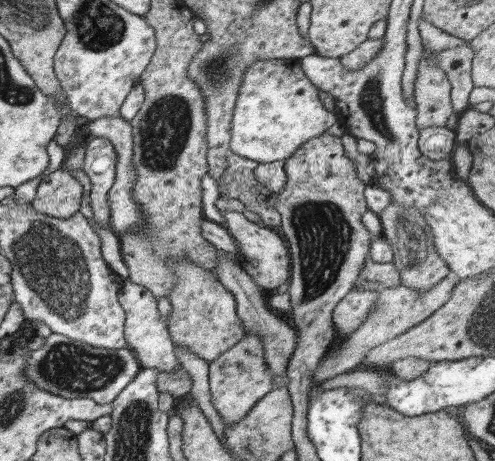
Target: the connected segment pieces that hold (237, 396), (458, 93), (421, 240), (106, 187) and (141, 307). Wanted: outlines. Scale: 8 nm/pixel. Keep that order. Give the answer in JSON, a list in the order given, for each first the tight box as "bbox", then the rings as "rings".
[{"bbox":[209,334,275,425],"rings":[[[245,334],[230,350],[210,361],[209,385],[214,407],[226,425],[234,425],[246,417],[256,402],[275,389],[261,340],[253,334]]]},{"bbox":[438,41,474,114],"rings":[[[469,41],[466,45],[442,50],[438,54],[438,67],[444,70],[450,81],[452,106],[458,114],[470,108],[469,96],[474,87],[471,77],[473,59],[474,51]]]},{"bbox":[379,202,449,292],"rings":[[[390,202],[379,215],[382,236],[393,248],[393,262],[401,274],[401,284],[424,292],[436,286],[449,273],[448,265],[440,258],[433,245],[433,236],[423,216],[417,210],[408,210]]]},{"bbox":[81,137,115,229],"rings":[[[90,137],[85,147],[85,159],[81,164],[81,169],[86,172],[92,183],[88,201],[94,213],[94,220],[107,229],[111,229],[111,210],[107,195],[115,181],[115,149],[108,138]]]},{"bbox":[118,279,182,374],"rings":[[[128,279],[123,281],[122,288],[118,293],[118,300],[125,312],[123,331],[127,347],[135,353],[144,368],[158,369],[159,374],[160,372],[182,369],[176,359],[173,349],[175,344],[171,339],[167,324],[158,311],[157,298],[146,287],[134,284]]]}]

